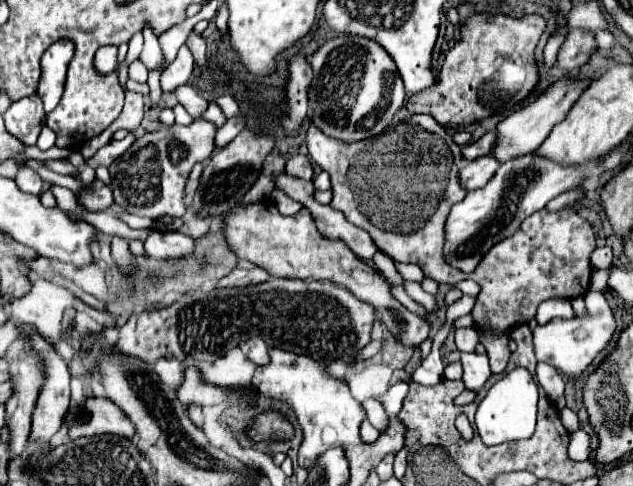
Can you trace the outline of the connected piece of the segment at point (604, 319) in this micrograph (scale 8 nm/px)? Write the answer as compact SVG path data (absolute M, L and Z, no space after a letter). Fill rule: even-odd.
M587 293L584 296L584 302L587 315L573 317L573 319L551 319L545 325L537 325L533 331L537 361L553 365L557 371L565 373L571 379L581 377L591 367L595 357L607 349L617 327L615 315L603 293Z

